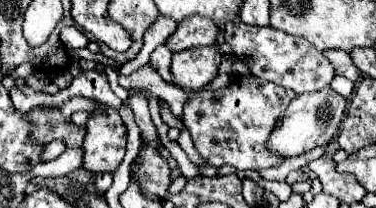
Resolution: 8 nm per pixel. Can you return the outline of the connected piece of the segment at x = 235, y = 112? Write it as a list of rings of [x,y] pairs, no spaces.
[[[254,75],[240,77],[240,83],[232,83],[218,91],[202,91],[194,93],[186,107],[182,123],[192,133],[194,147],[200,157],[212,165],[222,167],[230,165],[240,171],[246,169],[268,169],[286,161],[282,155],[272,155],[268,149],[268,137],[278,121],[278,117],[286,111],[288,103],[296,97],[292,89],[280,87],[272,81],[260,81]]]

